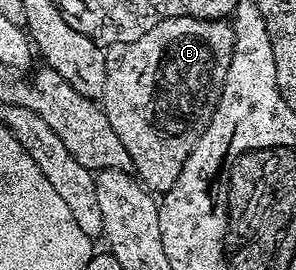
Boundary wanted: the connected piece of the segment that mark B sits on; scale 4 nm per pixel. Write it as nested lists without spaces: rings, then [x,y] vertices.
[[[165,18],[160,24],[148,28],[148,32],[144,32],[144,36],[140,36],[140,40],[118,42],[106,50],[106,79],[104,80],[104,92],[100,99],[100,105],[108,116],[108,124],[112,124],[112,132],[116,132],[116,136],[120,136],[124,148],[128,151],[133,173],[138,181],[155,195],[165,194],[167,190],[172,188],[172,184],[176,184],[176,180],[180,180],[184,160],[188,160],[188,156],[192,156],[192,148],[196,148],[196,140],[200,140],[204,128],[208,128],[208,124],[212,120],[212,112],[222,95],[224,80],[228,76],[228,68],[232,64],[233,47],[234,27],[229,21],[208,18]]]

